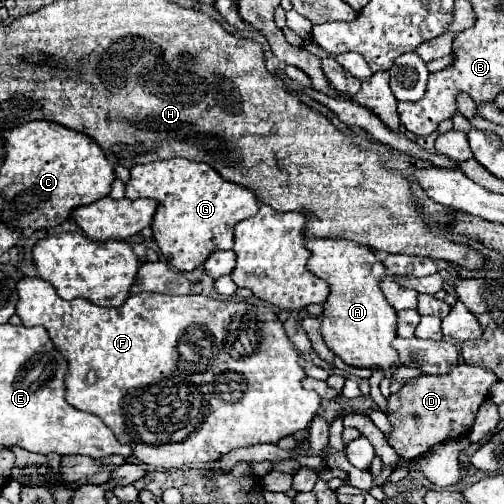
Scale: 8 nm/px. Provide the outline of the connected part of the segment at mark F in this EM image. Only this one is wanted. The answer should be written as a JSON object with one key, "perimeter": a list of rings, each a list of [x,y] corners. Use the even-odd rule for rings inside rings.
{"perimeter":[[[22,278],[16,284],[18,290],[18,304],[16,304],[16,314],[20,316],[24,326],[42,326],[46,328],[52,344],[60,348],[60,352],[66,356],[68,362],[68,372],[64,378],[66,384],[66,400],[70,406],[76,410],[84,410],[90,414],[96,414],[104,420],[108,428],[116,434],[116,438],[122,444],[128,444],[132,448],[132,456],[140,464],[150,464],[156,468],[190,468],[192,464],[206,464],[222,458],[230,450],[242,448],[242,446],[254,446],[254,444],[276,444],[280,438],[288,434],[296,434],[298,430],[306,430],[312,418],[316,416],[320,408],[320,396],[316,392],[304,390],[300,380],[306,376],[302,366],[298,364],[300,352],[294,348],[290,338],[284,332],[282,322],[278,316],[262,304],[248,304],[246,300],[212,300],[206,296],[168,296],[168,294],[154,294],[154,292],[140,292],[130,296],[120,308],[104,308],[96,306],[88,300],[76,298],[72,302],[62,300],[52,284],[48,284],[42,278]]]}

